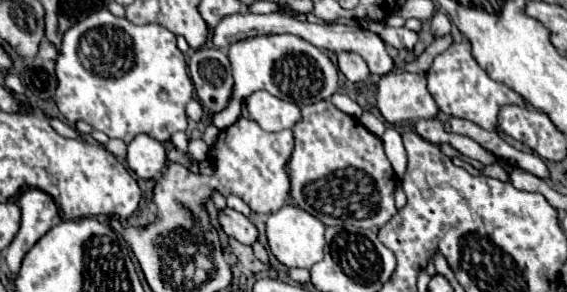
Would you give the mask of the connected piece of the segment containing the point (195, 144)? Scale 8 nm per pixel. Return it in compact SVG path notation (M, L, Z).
M189 139L189 153L197 159L197 161L205 161L209 147L205 145L203 139Z

